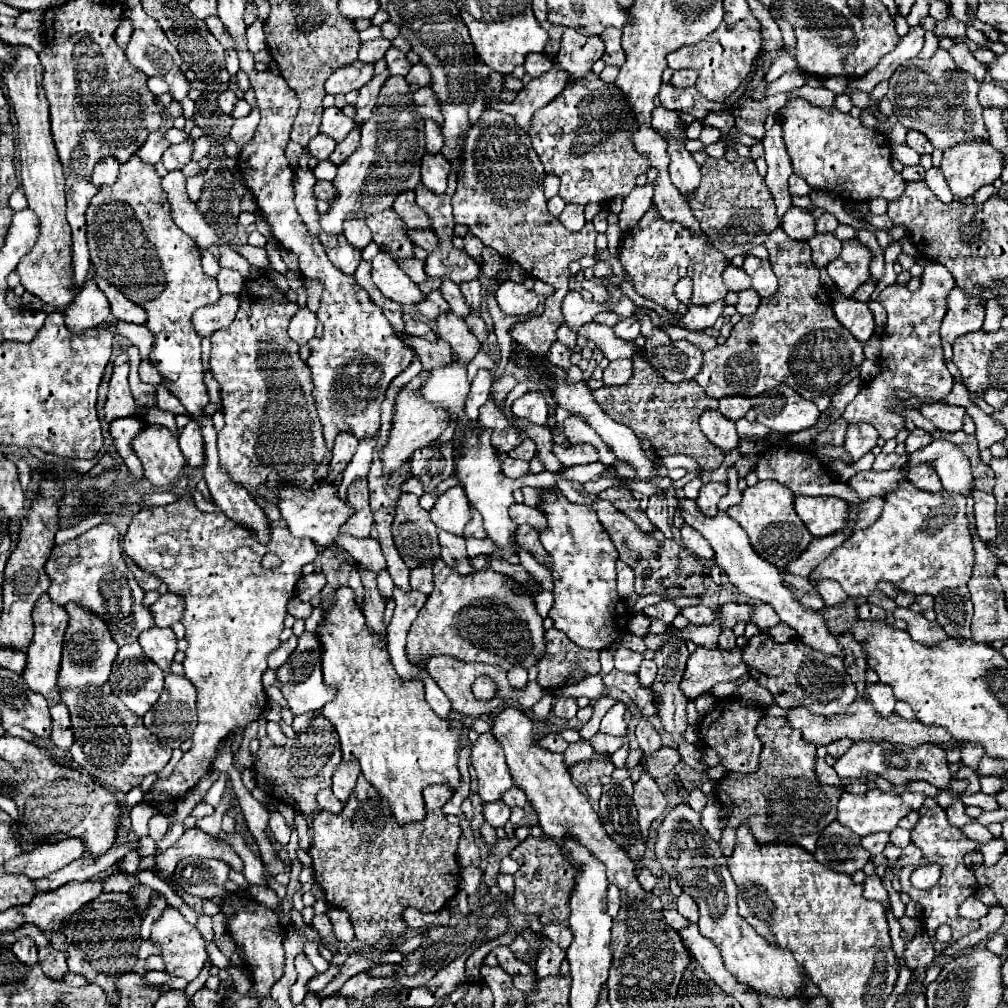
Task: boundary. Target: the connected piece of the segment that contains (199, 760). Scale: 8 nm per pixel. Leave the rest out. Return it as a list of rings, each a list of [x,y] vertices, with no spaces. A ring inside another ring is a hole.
[[[181,496],[177,502],[165,504],[165,506],[145,506],[145,508],[141,508],[141,510],[133,516],[133,520],[131,520],[131,524],[129,524],[129,530],[127,530],[125,538],[123,538],[123,550],[125,550],[125,554],[127,554],[139,568],[143,568],[145,572],[159,576],[159,578],[169,586],[169,592],[179,592],[179,594],[185,596],[185,600],[187,600],[187,612],[183,614],[183,620],[181,620],[183,626],[185,626],[185,630],[187,630],[185,638],[187,638],[187,642],[189,642],[189,646],[187,646],[187,650],[185,650],[183,666],[185,666],[185,676],[187,676],[187,678],[193,682],[193,686],[197,688],[197,714],[199,714],[199,724],[197,724],[197,728],[195,728],[195,732],[193,732],[193,736],[191,736],[191,742],[193,742],[193,744],[191,744],[191,748],[183,754],[183,758],[177,762],[173,774],[171,774],[167,780],[157,780],[157,782],[153,784],[151,792],[171,794],[173,798],[185,796],[185,794],[199,782],[199,778],[211,768],[211,762],[213,762],[213,758],[215,758],[217,746],[219,746],[233,730],[245,728],[249,722],[253,722],[255,718],[259,718],[259,716],[263,714],[263,710],[267,708],[267,696],[265,696],[265,690],[263,690],[263,684],[261,684],[261,676],[263,676],[263,672],[267,670],[267,658],[269,658],[269,654],[271,654],[273,650],[277,650],[279,644],[281,644],[279,634],[283,632],[283,618],[285,618],[285,614],[287,614],[287,602],[289,602],[289,598],[293,598],[293,594],[295,594],[295,584],[297,584],[297,580],[301,578],[301,566],[313,562],[313,560],[317,558],[317,554],[319,554],[319,552],[317,552],[317,546],[311,544],[311,540],[307,540],[307,538],[293,538],[293,536],[287,532],[287,524],[283,524],[283,520],[271,522],[271,526],[273,526],[271,544],[259,544],[259,540],[255,540],[255,536],[251,536],[251,532],[247,532],[247,528],[239,528],[239,524],[231,524],[231,520],[227,520],[227,516],[223,516],[223,512],[219,512],[219,508],[217,508],[215,512],[211,512],[211,514],[201,512],[201,510],[195,506],[193,498],[189,498],[189,496]],[[267,552],[271,552],[271,554],[275,554],[275,556],[281,558],[281,566],[279,566],[279,568],[271,568],[271,570],[263,568],[261,560],[263,560],[263,556],[265,556]]]

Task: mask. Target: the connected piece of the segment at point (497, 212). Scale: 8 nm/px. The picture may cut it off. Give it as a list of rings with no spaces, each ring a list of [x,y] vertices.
[[[483,110],[479,124],[471,126],[465,140],[461,180],[453,194],[453,216],[457,224],[465,224],[485,246],[495,248],[501,256],[517,262],[533,278],[555,288],[555,294],[545,300],[545,312],[511,326],[511,336],[517,344],[531,352],[545,354],[557,340],[555,330],[561,324],[561,300],[569,292],[569,264],[595,254],[597,230],[587,222],[581,232],[569,232],[559,218],[549,214],[543,196],[545,170],[531,148],[529,136],[509,114],[497,112],[497,124],[487,124],[487,116],[491,116],[487,112],[489,110]]]

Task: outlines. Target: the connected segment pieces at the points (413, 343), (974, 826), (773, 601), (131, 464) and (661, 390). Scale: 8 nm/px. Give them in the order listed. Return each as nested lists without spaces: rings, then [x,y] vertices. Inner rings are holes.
[[[397,334],[397,338],[405,346],[413,348],[413,352],[419,356],[425,370],[435,368],[439,364],[447,364],[447,360],[451,360],[451,348],[447,348],[447,342],[443,342],[443,340],[429,342],[425,338],[417,338],[411,334]]]
[[[969,822],[967,826],[963,826],[961,828],[963,830],[963,834],[967,836],[967,838],[971,838],[971,840],[975,840],[975,842],[991,842],[995,836],[985,828],[985,826],[981,826],[981,824],[977,824],[977,822]]]
[[[683,498],[679,500],[679,504],[675,506],[675,510],[685,518],[687,524],[691,524],[695,530],[699,530],[707,542],[711,544],[711,548],[715,550],[715,562],[717,566],[727,574],[729,582],[743,594],[747,594],[749,598],[753,600],[761,600],[765,604],[771,604],[775,608],[775,612],[779,614],[779,618],[789,624],[793,630],[797,630],[799,638],[805,642],[805,644],[811,644],[813,648],[819,648],[821,652],[827,652],[827,654],[835,654],[835,656],[843,656],[837,640],[829,634],[825,622],[823,622],[823,616],[821,612],[813,612],[813,610],[805,610],[799,606],[799,602],[793,598],[793,594],[789,592],[789,588],[783,586],[783,580],[781,580],[781,572],[773,566],[773,564],[767,564],[763,558],[759,558],[755,554],[755,550],[751,548],[749,544],[749,538],[745,534],[745,530],[735,522],[731,520],[725,512],[717,512],[715,516],[705,516],[699,506],[695,504],[695,500],[691,498]]]
[[[127,416],[127,418],[117,418],[111,422],[111,436],[113,436],[113,444],[119,452],[119,456],[125,462],[125,466],[131,470],[133,476],[141,478],[139,472],[139,458],[131,447],[131,440],[141,434],[143,429],[147,428],[147,423],[139,416]]]
[[[637,350],[633,354],[633,378],[631,378],[631,382],[627,386],[603,386],[599,390],[593,390],[593,396],[599,402],[599,406],[607,414],[613,416],[615,422],[629,426],[639,436],[639,440],[647,438],[651,442],[651,446],[653,446],[657,456],[669,456],[669,454],[681,452],[681,454],[687,454],[693,460],[697,460],[701,470],[717,470],[719,464],[723,462],[723,450],[719,446],[711,444],[707,440],[707,436],[703,436],[703,432],[699,428],[701,412],[707,410],[707,408],[717,408],[717,400],[709,398],[695,380],[683,380],[679,384],[669,384],[667,380],[663,380],[659,376],[659,372],[645,360],[643,350]]]

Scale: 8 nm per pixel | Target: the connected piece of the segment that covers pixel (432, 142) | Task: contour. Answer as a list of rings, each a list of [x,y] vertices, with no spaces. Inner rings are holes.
[[[425,120],[425,140],[427,140],[427,152],[437,154],[443,144],[443,136],[439,130],[439,124],[433,120]]]

